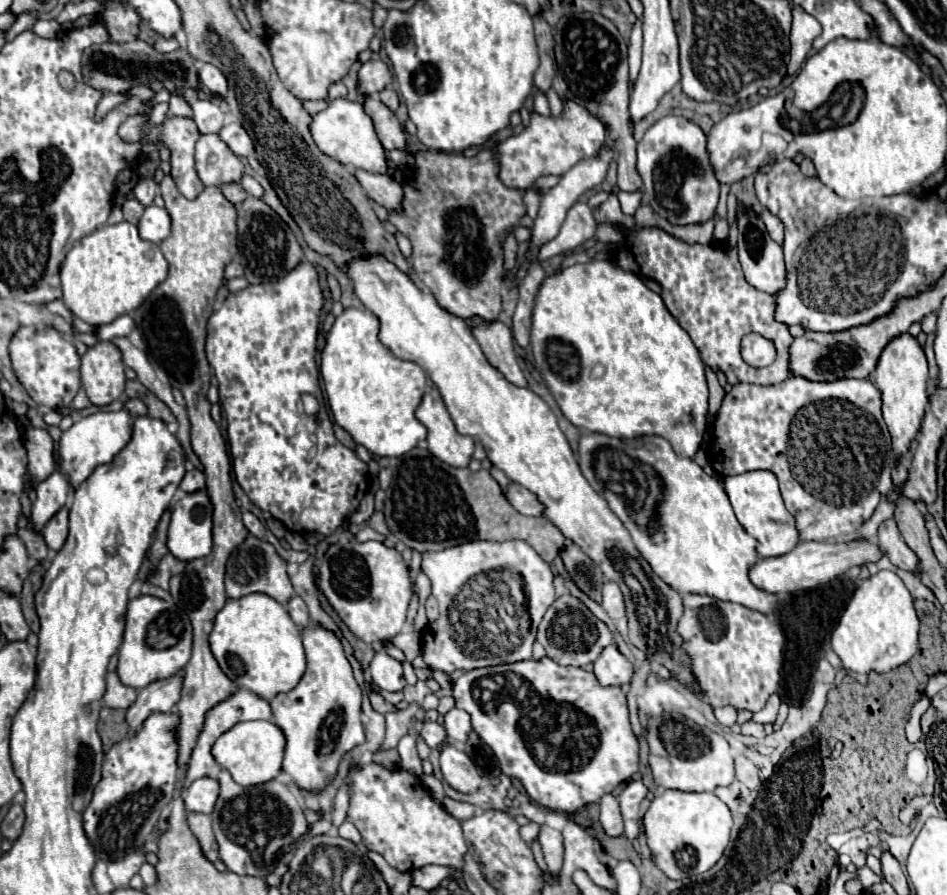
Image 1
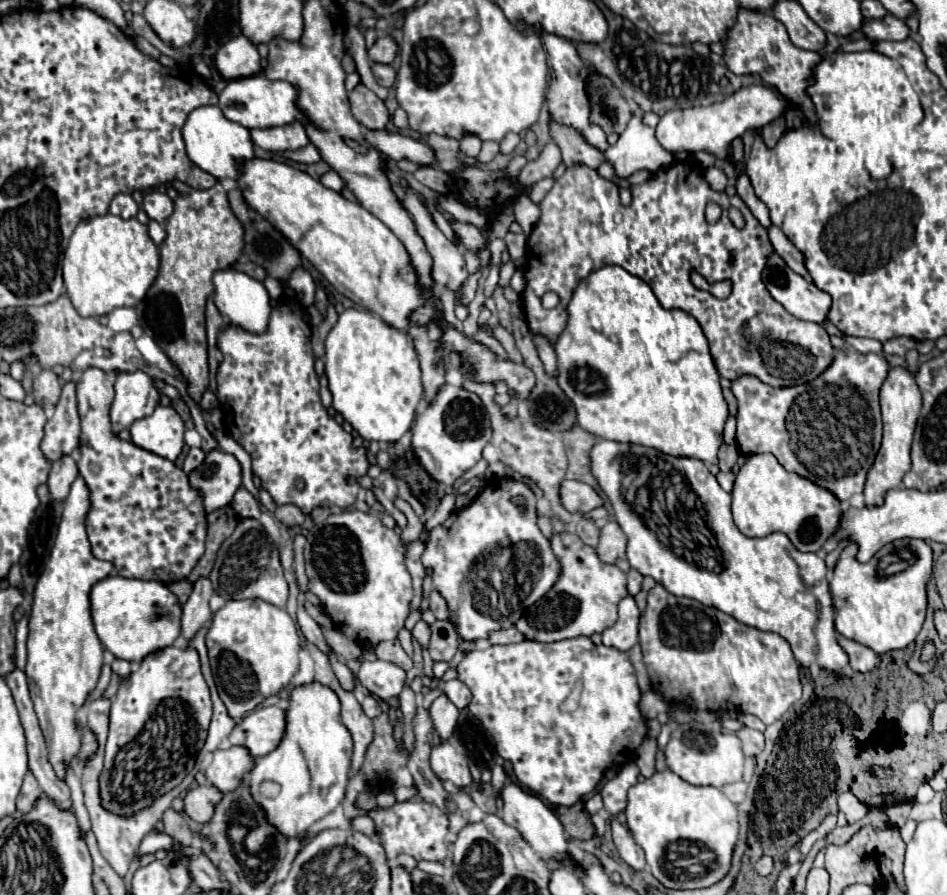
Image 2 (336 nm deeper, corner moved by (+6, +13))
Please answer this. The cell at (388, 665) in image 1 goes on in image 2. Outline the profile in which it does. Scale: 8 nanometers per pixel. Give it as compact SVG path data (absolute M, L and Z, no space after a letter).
M364 660L356 676L374 696L380 696L382 700L398 696L406 682L406 672L386 660Z

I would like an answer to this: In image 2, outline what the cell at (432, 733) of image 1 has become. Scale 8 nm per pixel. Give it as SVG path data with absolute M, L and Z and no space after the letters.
M442 694L440 698L436 698L432 702L432 706L430 706L430 718L432 718L432 724L434 724L434 732L442 740L448 740L452 736L456 720L458 720L458 708Z

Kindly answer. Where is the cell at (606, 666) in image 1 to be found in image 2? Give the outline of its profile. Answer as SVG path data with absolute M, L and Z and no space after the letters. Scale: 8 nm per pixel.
M626 596L618 606L618 620L614 626L602 632L602 644L620 652L628 652L638 642L638 618L640 612L632 596Z

